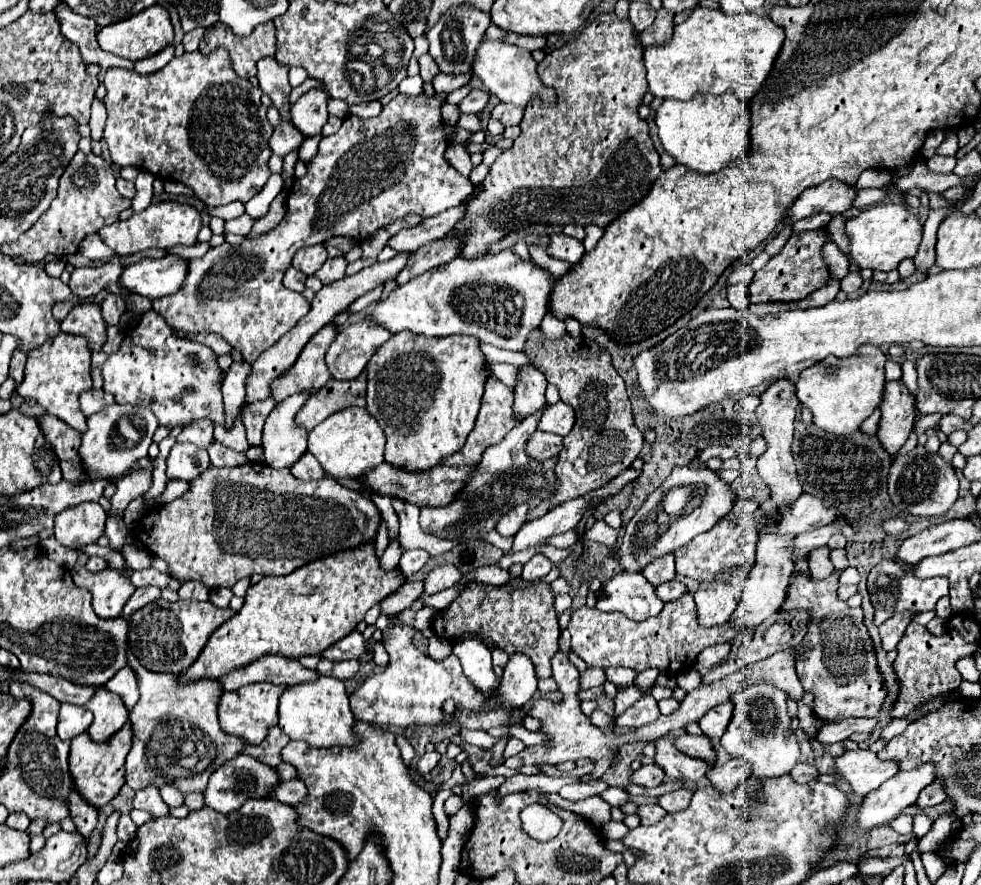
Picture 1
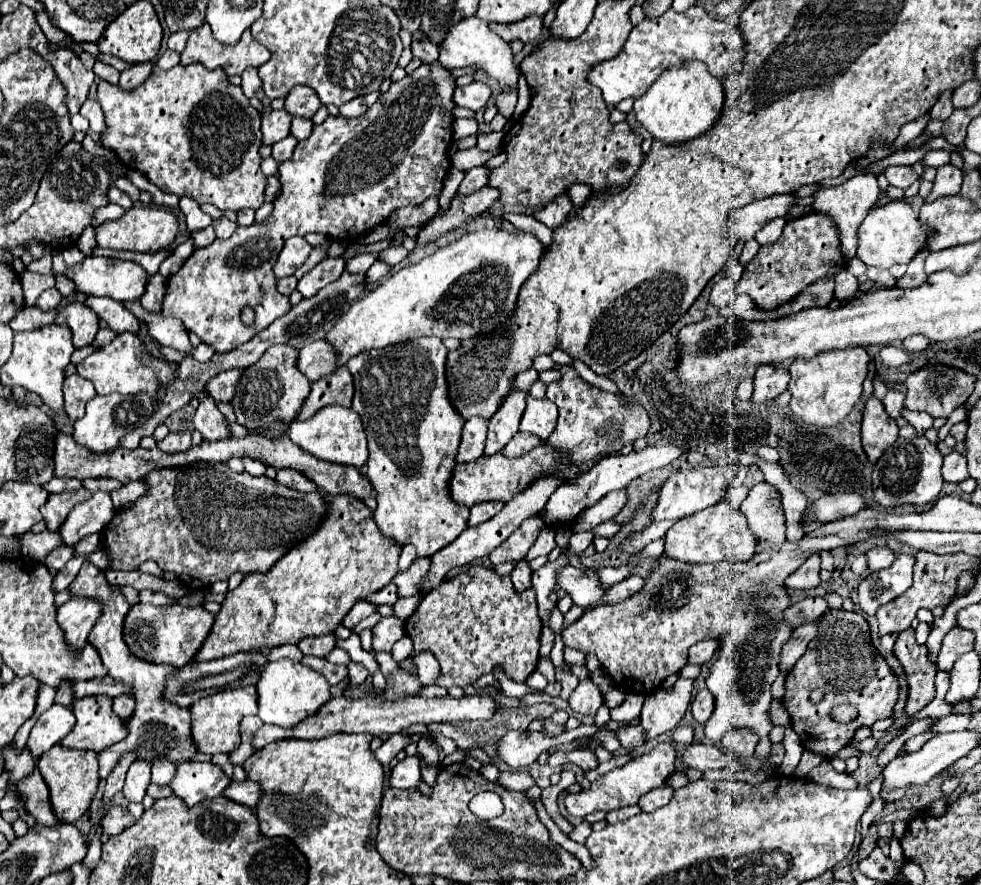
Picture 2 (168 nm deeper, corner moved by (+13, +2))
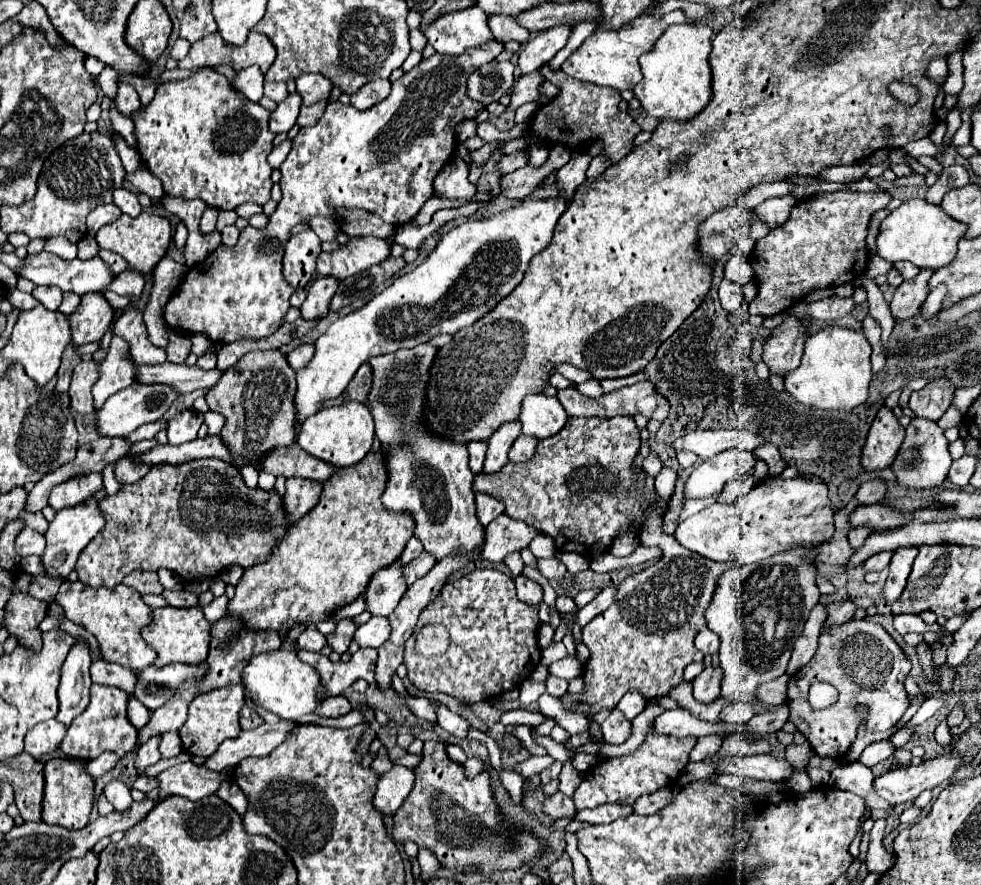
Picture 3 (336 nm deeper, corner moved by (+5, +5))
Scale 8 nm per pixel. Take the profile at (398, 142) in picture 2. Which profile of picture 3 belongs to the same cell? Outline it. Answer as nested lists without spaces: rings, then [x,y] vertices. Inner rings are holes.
[[[493,40],[493,44],[489,44],[489,48],[475,48],[475,50],[465,52],[465,56],[441,56],[441,54],[435,54],[435,56],[431,56],[431,58],[425,58],[425,60],[421,60],[411,72],[405,72],[397,82],[393,82],[393,94],[389,94],[383,102],[379,102],[379,104],[375,104],[373,108],[363,110],[363,112],[361,112],[361,110],[355,110],[353,106],[343,106],[341,102],[331,102],[331,104],[327,104],[325,114],[321,116],[321,120],[319,120],[315,126],[311,126],[311,128],[301,128],[301,132],[299,132],[297,138],[293,140],[293,148],[291,148],[287,160],[285,160],[285,162],[281,164],[281,168],[279,168],[279,170],[281,170],[281,182],[279,182],[279,184],[281,184],[282,198],[278,203],[277,210],[269,216],[267,228],[263,228],[263,230],[257,230],[257,228],[253,228],[253,226],[243,228],[243,230],[241,230],[241,236],[239,236],[239,242],[237,242],[235,246],[229,248],[229,246],[221,244],[203,264],[193,266],[193,268],[187,272],[185,280],[179,284],[177,292],[175,292],[175,294],[171,296],[171,300],[167,302],[165,316],[163,316],[165,322],[167,322],[171,328],[185,330],[185,332],[189,332],[189,334],[201,332],[201,334],[205,334],[209,340],[213,340],[215,344],[229,344],[229,342],[237,342],[237,340],[261,340],[261,338],[269,338],[271,334],[275,334],[277,328],[281,326],[283,316],[285,316],[287,310],[291,308],[289,298],[291,298],[293,290],[295,290],[291,284],[285,282],[283,272],[281,272],[281,260],[283,260],[283,254],[285,254],[285,244],[287,244],[289,238],[291,238],[291,230],[293,230],[297,224],[307,222],[307,220],[311,220],[311,218],[315,218],[315,216],[329,216],[329,218],[335,218],[339,210],[353,210],[353,208],[365,210],[365,212],[369,212],[369,214],[377,214],[377,216],[381,216],[387,224],[393,224],[393,226],[403,226],[403,224],[407,224],[407,222],[423,208],[423,204],[433,196],[433,178],[435,178],[435,176],[439,174],[439,170],[449,162],[449,158],[455,156],[455,146],[457,146],[455,128],[457,128],[457,124],[459,124],[461,120],[475,118],[475,114],[477,114],[479,110],[483,110],[483,104],[477,104],[475,100],[469,100],[467,88],[465,88],[467,78],[469,78],[479,66],[483,66],[485,62],[491,62],[493,58],[497,58],[501,52],[503,52],[503,44],[497,42],[497,40]]]

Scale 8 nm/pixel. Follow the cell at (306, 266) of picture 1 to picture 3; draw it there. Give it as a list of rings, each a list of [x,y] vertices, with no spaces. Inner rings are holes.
[[[313,230],[295,234],[285,248],[283,276],[291,286],[307,286],[315,272],[315,260],[321,254],[321,240]]]

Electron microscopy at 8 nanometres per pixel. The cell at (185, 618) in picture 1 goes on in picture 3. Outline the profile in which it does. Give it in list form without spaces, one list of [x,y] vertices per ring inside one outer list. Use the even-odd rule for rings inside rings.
[[[163,606],[153,610],[151,622],[141,630],[143,640],[157,652],[155,666],[165,666],[173,662],[181,664],[199,664],[209,654],[209,642],[211,642],[211,622],[205,620],[203,610],[199,606],[193,608],[173,608]]]

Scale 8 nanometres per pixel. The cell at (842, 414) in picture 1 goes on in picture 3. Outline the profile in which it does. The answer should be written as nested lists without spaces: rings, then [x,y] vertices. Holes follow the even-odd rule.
[[[827,326],[825,330],[807,338],[805,354],[801,358],[799,368],[789,372],[789,376],[785,376],[785,390],[797,402],[805,406],[813,406],[821,410],[851,410],[867,400],[867,390],[871,382],[871,360],[869,358],[871,358],[871,344],[861,332],[839,328],[839,326]]]

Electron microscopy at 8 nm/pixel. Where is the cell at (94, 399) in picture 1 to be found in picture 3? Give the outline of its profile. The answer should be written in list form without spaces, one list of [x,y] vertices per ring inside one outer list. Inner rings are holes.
[[[93,360],[89,362],[79,362],[73,370],[71,378],[71,388],[69,388],[69,398],[71,398],[71,408],[79,414],[93,414],[93,396],[91,396],[91,386],[97,382],[97,364]]]

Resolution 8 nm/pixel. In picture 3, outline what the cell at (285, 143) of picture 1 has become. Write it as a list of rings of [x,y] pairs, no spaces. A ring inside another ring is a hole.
[[[295,92],[295,94],[289,94],[279,106],[275,112],[271,112],[271,118],[269,118],[269,130],[273,134],[281,134],[281,132],[289,132],[295,122],[297,122],[297,116],[299,116],[299,108],[301,108],[301,96]]]

